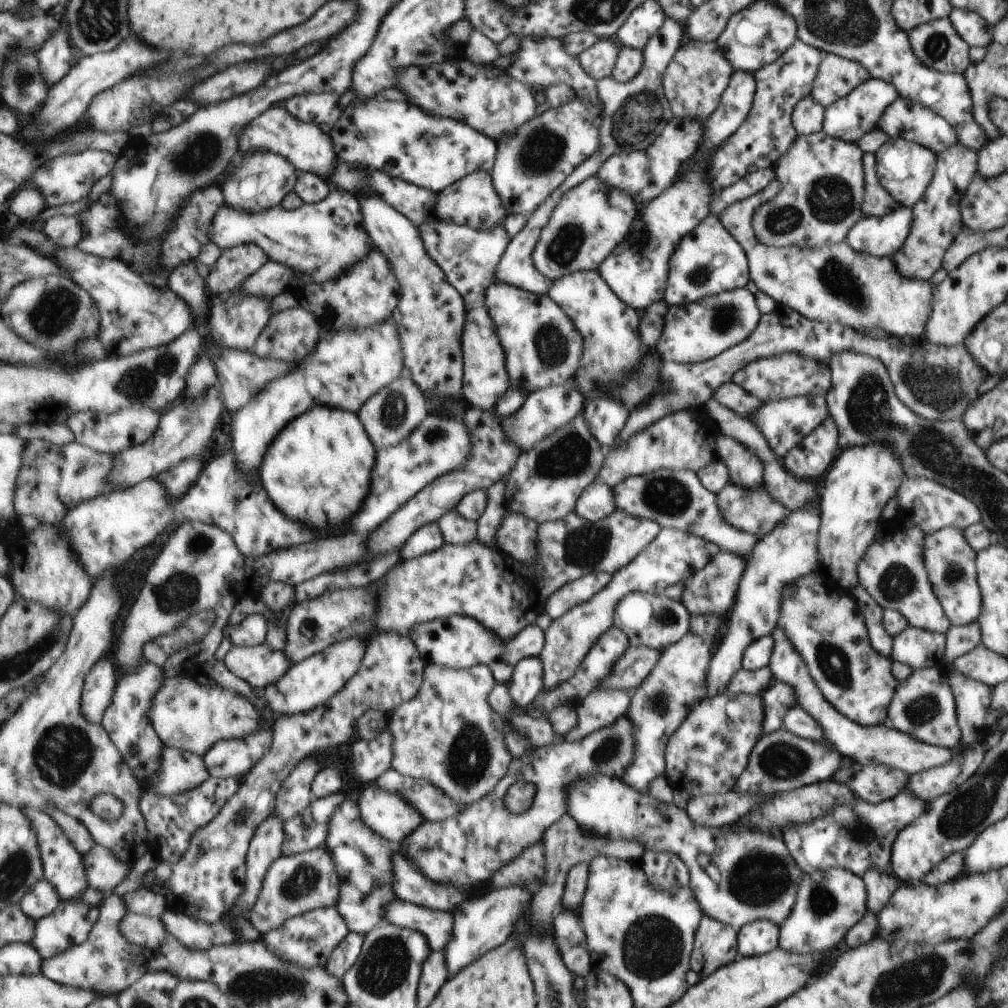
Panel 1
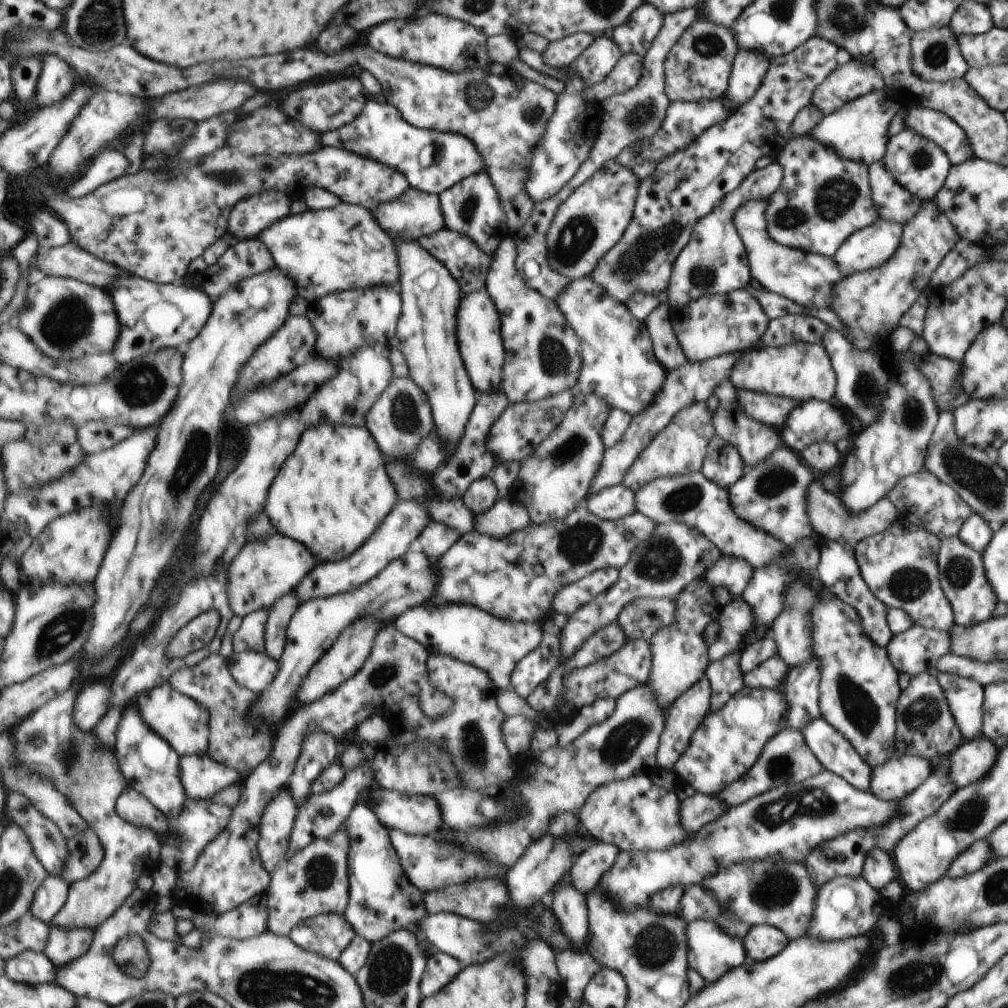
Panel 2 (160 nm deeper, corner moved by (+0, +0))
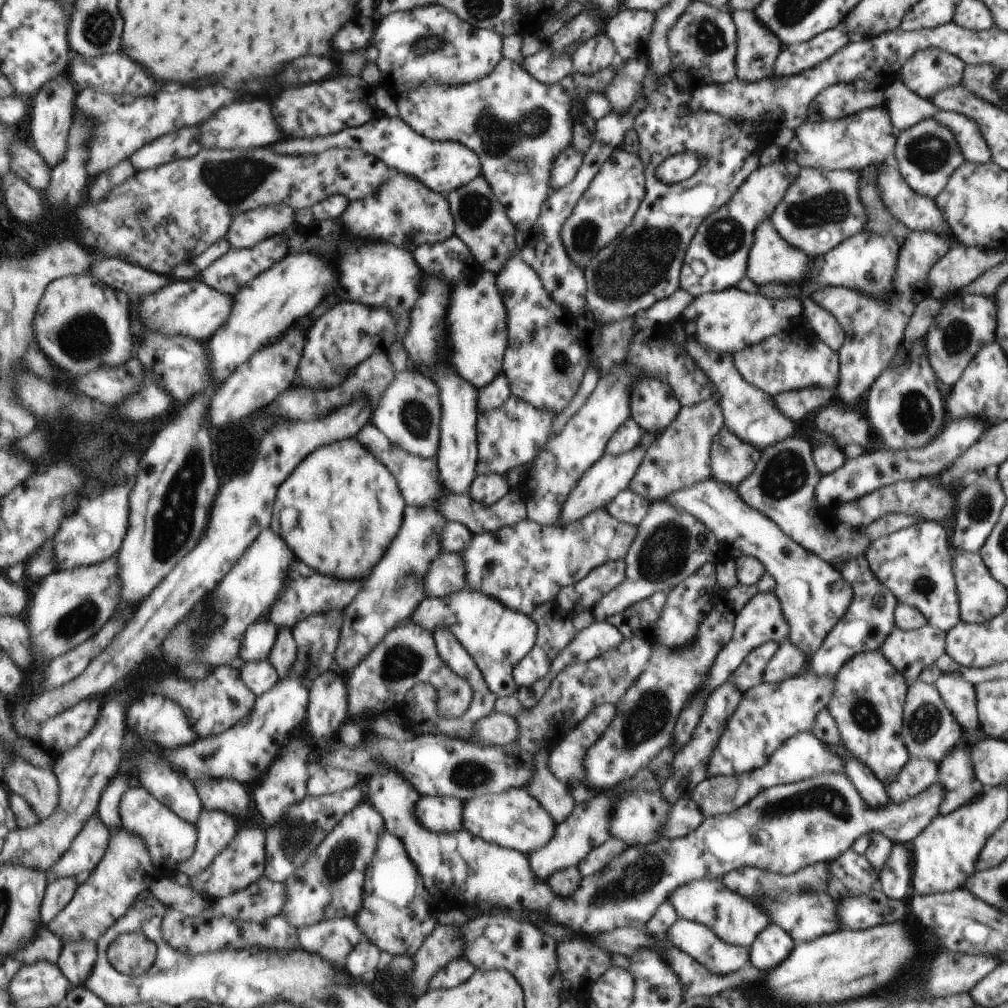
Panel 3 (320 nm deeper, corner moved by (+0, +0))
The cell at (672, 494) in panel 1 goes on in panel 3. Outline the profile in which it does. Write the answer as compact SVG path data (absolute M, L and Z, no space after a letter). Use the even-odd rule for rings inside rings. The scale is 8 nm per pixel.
M709 478L655 501L665 501L699 519L715 534L718 542L722 542L723 552L730 559L750 556L764 566L765 572L774 578L774 595L788 624L787 641L804 653L813 654L849 610L852 588L842 574L818 555L799 546L770 518L747 506L729 485Z

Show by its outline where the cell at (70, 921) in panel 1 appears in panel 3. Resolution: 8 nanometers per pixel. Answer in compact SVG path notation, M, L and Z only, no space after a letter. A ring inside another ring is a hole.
M86 940L67 943L64 945L58 966L73 985L85 986L99 957L96 942Z

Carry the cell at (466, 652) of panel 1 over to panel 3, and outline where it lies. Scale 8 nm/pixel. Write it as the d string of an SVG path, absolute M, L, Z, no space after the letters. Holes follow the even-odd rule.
M465 588L449 597L429 597L427 602L419 605L414 614L415 622L427 626L427 630L434 632L438 626L449 627L452 633L462 642L462 645L471 653L471 656L478 662L479 668L486 677L490 689L502 696L513 696L519 692L521 687L514 677L514 670L534 648L538 640L538 623L528 614L508 607L498 598L485 594L483 591L473 591L471 588Z

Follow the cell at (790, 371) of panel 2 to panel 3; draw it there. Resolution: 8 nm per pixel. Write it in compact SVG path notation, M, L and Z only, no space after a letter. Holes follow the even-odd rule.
M783 332L766 338L757 345L738 350L732 354L732 359L741 378L770 397L807 387L836 388L838 374L841 372L837 352L831 350L826 343L811 340L808 344L803 337L798 339L789 332Z

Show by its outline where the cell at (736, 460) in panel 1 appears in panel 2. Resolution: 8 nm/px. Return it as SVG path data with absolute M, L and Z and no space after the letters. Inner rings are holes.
M724 378L713 394L717 399L717 406L713 414L713 423L716 435L719 435L727 444L734 446L741 455L744 464L744 472L765 457L768 457L777 447L782 446L778 430L771 425L757 422L754 418L747 416L739 406L736 397L736 388L732 385L729 378Z

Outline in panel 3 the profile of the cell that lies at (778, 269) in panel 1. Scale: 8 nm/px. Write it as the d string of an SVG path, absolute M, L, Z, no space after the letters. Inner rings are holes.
M769 220L763 221L756 227L753 237L753 244L750 246L750 258L746 262L746 277L753 284L802 283L806 281L807 277L810 278L810 266L813 259L784 240Z

